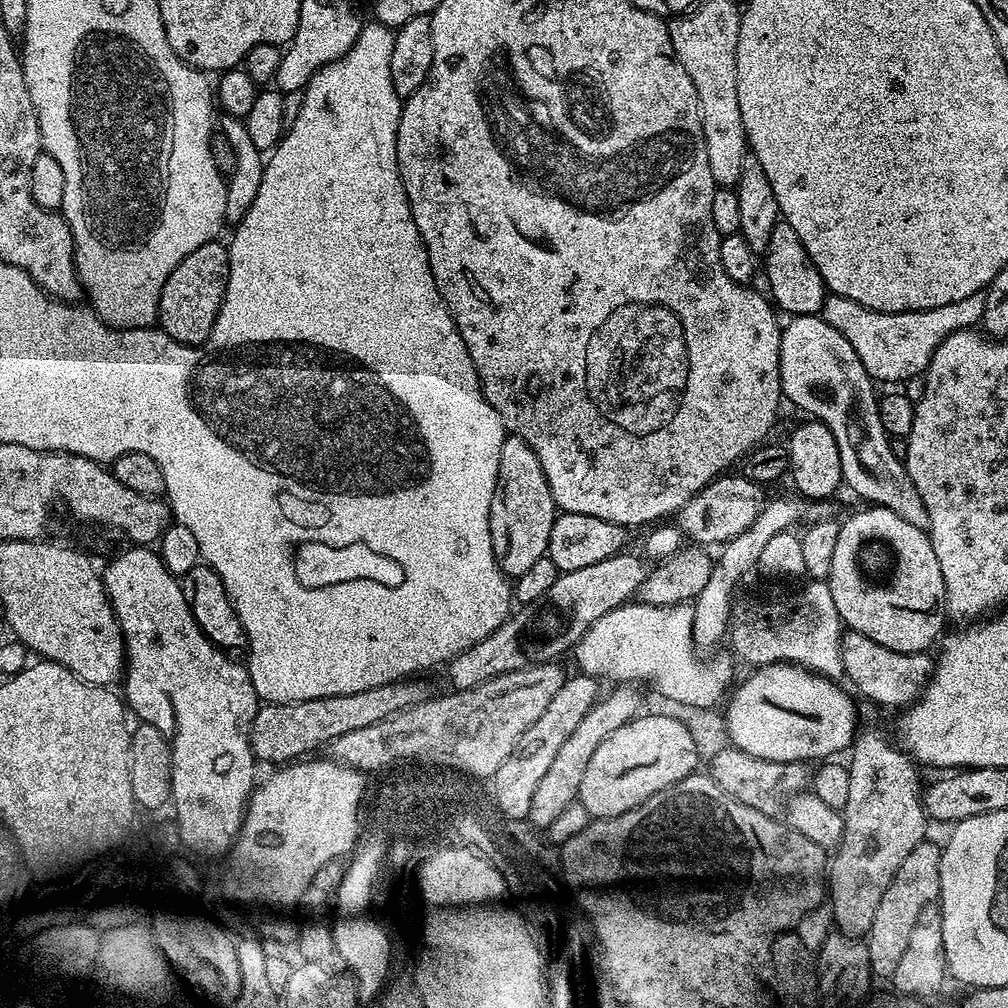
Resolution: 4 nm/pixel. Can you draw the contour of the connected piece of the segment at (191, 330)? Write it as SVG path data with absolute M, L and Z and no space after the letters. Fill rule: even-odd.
M214 239L206 246L198 246L194 254L186 254L186 258L174 266L174 274L166 278L166 286L162 286L158 327L183 344L204 344L214 330L228 285L228 250L220 243L219 239Z

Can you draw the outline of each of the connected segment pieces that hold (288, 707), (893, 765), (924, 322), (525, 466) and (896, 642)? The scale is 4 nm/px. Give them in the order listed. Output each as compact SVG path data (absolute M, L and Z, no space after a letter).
M401 678L393 680L390 684L379 684L366 690L358 690L354 693L342 694L341 696L323 696L322 698L310 698L309 700L273 700L264 702L256 709L256 717L250 729L252 737L252 750L261 761L280 760L276 762L288 762L293 758L303 757L311 748L318 744L331 742L335 736L341 736L346 730L360 730L362 726L370 726L370 722L378 722L378 718L384 718L394 710L409 708L427 700L430 689L424 678Z
M861 731L850 749L850 755L852 760L847 761L850 774L850 799L842 810L844 838L834 849L833 856L836 857L833 860L831 857L826 884L830 889L832 919L835 927L843 935L860 938L871 933L878 902L882 902L882 894L886 894L886 886L894 882L894 874L898 874L898 866L902 866L910 850L914 850L914 846L921 844L929 835L930 817L922 799L919 772L921 769L917 761L909 756L899 743L891 744L880 732Z
M984 292L970 294L970 298L962 298L962 302L949 302L946 306L917 312L879 312L850 302L850 298L828 294L824 297L822 315L850 346L854 346L854 354L858 354L862 366L866 366L866 374L870 374L873 381L885 380L888 386L896 386L899 380L912 380L916 375L917 379L927 372L934 350L938 350L950 334L975 329L983 321L985 310Z
M507 435L499 454L499 478L492 492L490 510L492 549L505 575L521 576L538 558L547 555L557 515L558 509L537 454L521 436Z
M864 506L861 512L841 523L838 543L834 545L834 562L826 583L830 586L830 594L834 594L834 606L838 606L845 629L866 634L866 638L878 642L878 646L899 652L928 652L931 644L936 639L937 643L945 631L942 566L938 566L934 546L925 529L910 526L910 522L906 522L906 518L898 518L894 510Z

